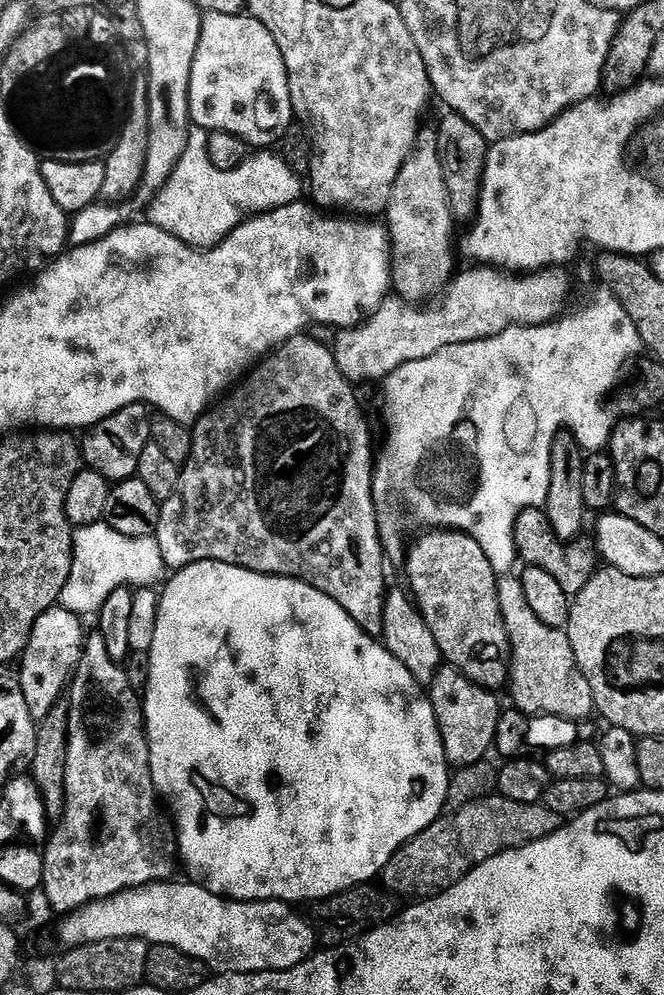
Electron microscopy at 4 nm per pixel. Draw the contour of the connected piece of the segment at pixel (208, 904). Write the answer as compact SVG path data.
M183 882L184 884L144 884L141 888L124 888L116 896L116 931L114 936L120 940L142 940L151 946L161 944L170 946L184 952L194 960L200 961L207 966L213 973L223 974L226 972L285 972L288 968L293 968L308 959L317 951L318 941L316 933L312 931L311 923L299 916L297 909L291 904L286 904L282 900L234 900L229 902L225 897L215 896L210 890L206 890L200 884Z

